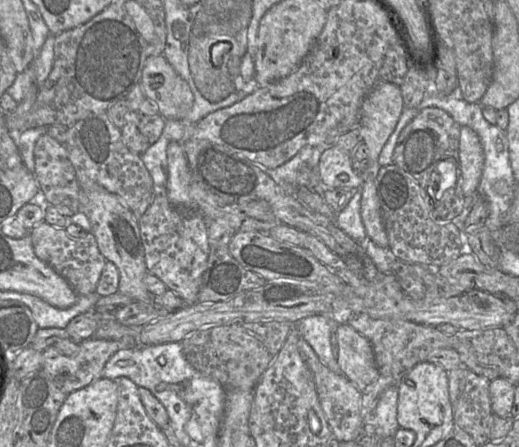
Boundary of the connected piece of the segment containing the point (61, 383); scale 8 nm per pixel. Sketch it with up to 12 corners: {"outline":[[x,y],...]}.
{"outline":[[89,338],[74,356],[54,345],[42,369],[66,394],[103,377],[118,341]]}

